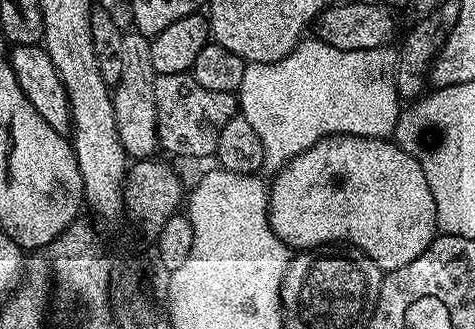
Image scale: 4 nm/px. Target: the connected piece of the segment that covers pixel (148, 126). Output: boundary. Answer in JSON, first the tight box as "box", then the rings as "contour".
{"box":[111,29,159,160],"contour":[[[131,29],[123,36],[122,44],[123,68],[121,69],[121,81],[113,88],[111,95],[111,113],[115,116],[117,133],[121,137],[121,145],[127,151],[132,160],[150,159],[156,154],[159,147],[157,138],[157,107],[153,97],[156,73],[153,69],[153,53],[151,52],[151,39],[140,35],[138,31]]]}

